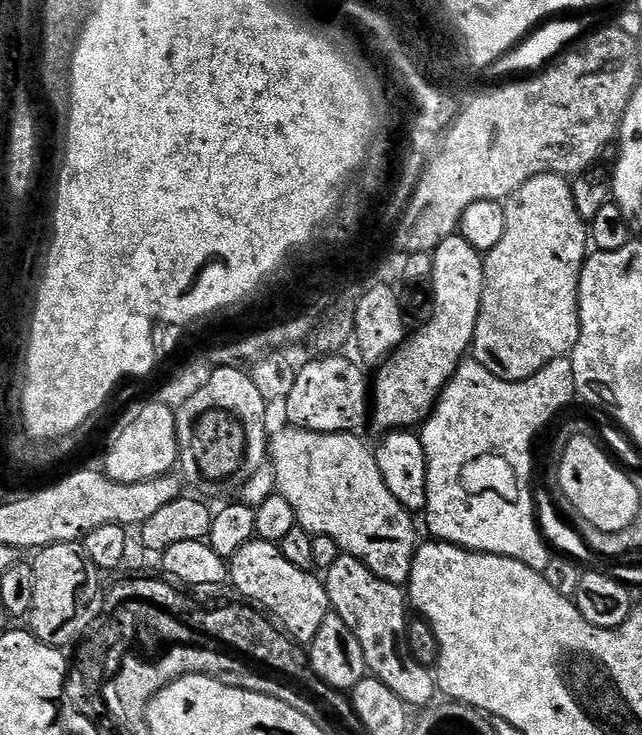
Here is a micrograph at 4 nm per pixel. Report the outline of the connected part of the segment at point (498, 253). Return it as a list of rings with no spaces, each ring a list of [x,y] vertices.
[[[538,174],[530,178],[514,194],[510,194],[507,200],[503,201],[504,213],[506,214],[506,231],[502,233],[502,238],[494,250],[490,250],[484,256],[484,289],[482,290],[482,306],[478,314],[478,326],[474,330],[472,347],[470,349],[471,359],[478,361],[490,374],[494,374],[500,380],[525,380],[542,366],[546,366],[555,360],[563,360],[571,353],[572,347],[578,342],[580,333],[580,275],[584,269],[586,251],[584,252],[584,243],[587,245],[590,240],[590,228],[586,221],[578,214],[578,206],[574,206],[574,194],[569,177],[559,176],[558,174]]]

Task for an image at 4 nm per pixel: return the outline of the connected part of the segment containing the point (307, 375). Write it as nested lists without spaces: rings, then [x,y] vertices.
[[[344,354],[321,355],[309,364],[299,365],[294,388],[285,400],[288,423],[293,428],[305,428],[311,432],[352,432],[370,412],[370,380],[364,377],[365,369],[355,359],[347,360]]]

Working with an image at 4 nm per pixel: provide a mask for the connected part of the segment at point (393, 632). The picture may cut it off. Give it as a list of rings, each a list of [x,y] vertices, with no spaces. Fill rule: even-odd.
[[[343,554],[334,562],[332,568],[327,569],[324,589],[328,592],[331,611],[341,616],[342,621],[353,632],[354,638],[361,644],[367,671],[375,679],[380,680],[386,686],[390,686],[390,690],[394,690],[394,694],[398,694],[398,698],[409,709],[427,709],[433,703],[431,700],[438,696],[436,677],[429,669],[427,672],[418,661],[411,660],[408,657],[407,650],[404,649],[404,631],[408,628],[408,620],[404,617],[404,608],[406,609],[405,593],[397,585],[387,584],[385,580],[380,580],[358,558]]]

